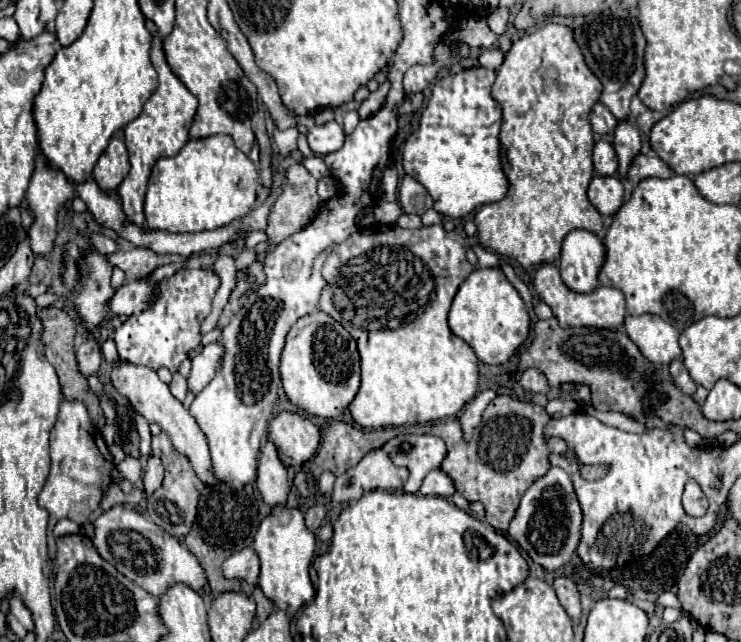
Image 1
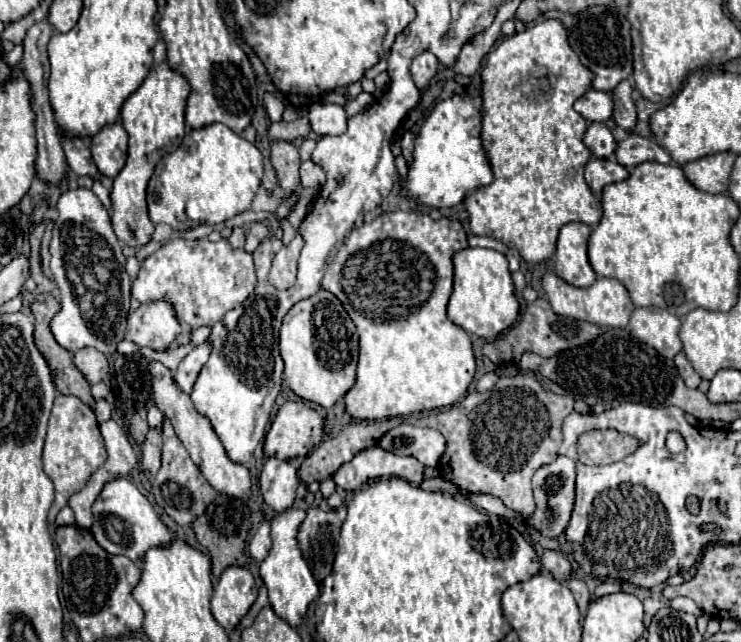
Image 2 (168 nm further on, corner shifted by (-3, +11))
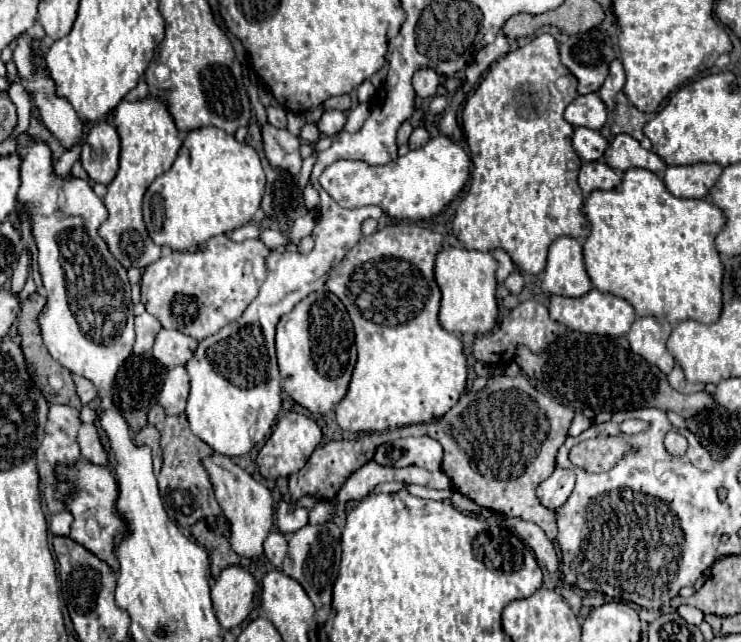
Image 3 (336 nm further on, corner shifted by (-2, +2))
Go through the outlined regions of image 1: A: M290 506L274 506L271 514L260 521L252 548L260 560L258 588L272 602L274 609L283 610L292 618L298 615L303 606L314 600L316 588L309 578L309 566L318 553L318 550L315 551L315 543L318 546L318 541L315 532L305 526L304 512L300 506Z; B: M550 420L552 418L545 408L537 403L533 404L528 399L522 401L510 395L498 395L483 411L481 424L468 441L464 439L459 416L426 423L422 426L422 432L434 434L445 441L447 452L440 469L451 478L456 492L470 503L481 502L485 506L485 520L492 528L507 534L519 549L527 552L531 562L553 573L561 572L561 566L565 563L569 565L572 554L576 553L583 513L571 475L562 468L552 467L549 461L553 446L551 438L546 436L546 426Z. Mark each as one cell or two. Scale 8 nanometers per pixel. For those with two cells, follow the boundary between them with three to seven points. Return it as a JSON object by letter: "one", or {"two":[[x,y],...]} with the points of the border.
{"A":"one","B":{"two":[[552,467],[524,492],[505,530],[506,533]]}}

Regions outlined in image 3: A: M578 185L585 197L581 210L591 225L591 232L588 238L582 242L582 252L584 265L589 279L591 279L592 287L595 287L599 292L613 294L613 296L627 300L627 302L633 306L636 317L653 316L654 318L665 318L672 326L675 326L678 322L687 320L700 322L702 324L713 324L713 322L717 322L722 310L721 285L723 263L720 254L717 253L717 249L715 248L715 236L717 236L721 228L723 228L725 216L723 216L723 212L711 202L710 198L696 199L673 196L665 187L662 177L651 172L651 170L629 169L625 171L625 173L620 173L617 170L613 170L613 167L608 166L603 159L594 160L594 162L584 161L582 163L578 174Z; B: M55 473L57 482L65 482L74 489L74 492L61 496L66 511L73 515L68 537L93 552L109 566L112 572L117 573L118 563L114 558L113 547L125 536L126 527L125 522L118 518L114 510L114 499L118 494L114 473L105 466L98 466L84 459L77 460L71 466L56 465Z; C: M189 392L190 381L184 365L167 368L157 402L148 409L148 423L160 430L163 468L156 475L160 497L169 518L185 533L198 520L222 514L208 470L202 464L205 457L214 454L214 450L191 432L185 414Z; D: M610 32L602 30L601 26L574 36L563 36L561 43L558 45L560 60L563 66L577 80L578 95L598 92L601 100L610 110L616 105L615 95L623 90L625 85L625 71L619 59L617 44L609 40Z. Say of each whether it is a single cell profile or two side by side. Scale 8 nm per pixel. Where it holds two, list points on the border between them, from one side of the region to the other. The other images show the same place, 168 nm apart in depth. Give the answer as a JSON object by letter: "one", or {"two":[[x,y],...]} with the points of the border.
{"A":{"two":[[622,173],[620,182],[615,187],[606,190],[595,189],[585,197]]},"B":"one","C":{"two":[[157,402],[169,414],[184,413]]},"D":{"two":[[618,58],[615,57],[608,64],[608,73],[598,91]]}}

